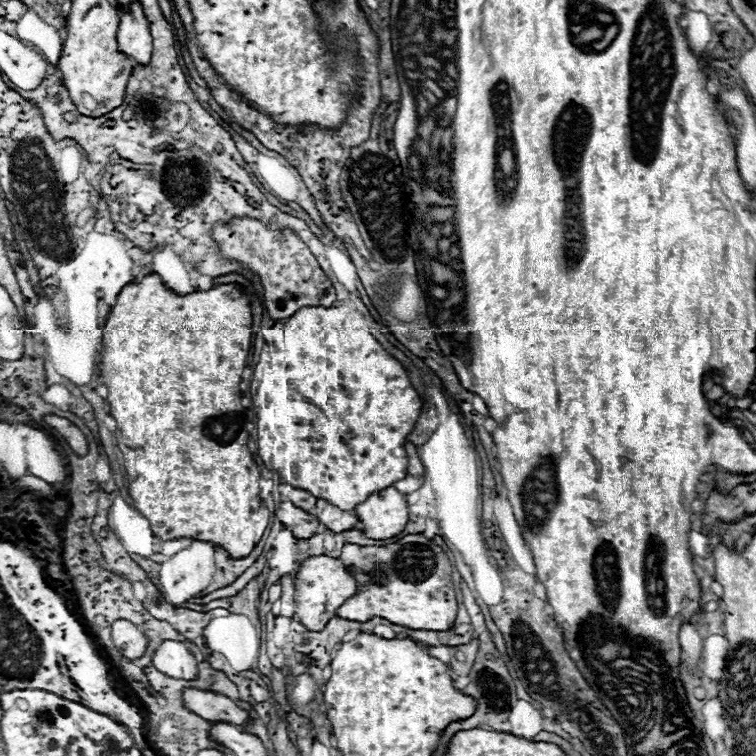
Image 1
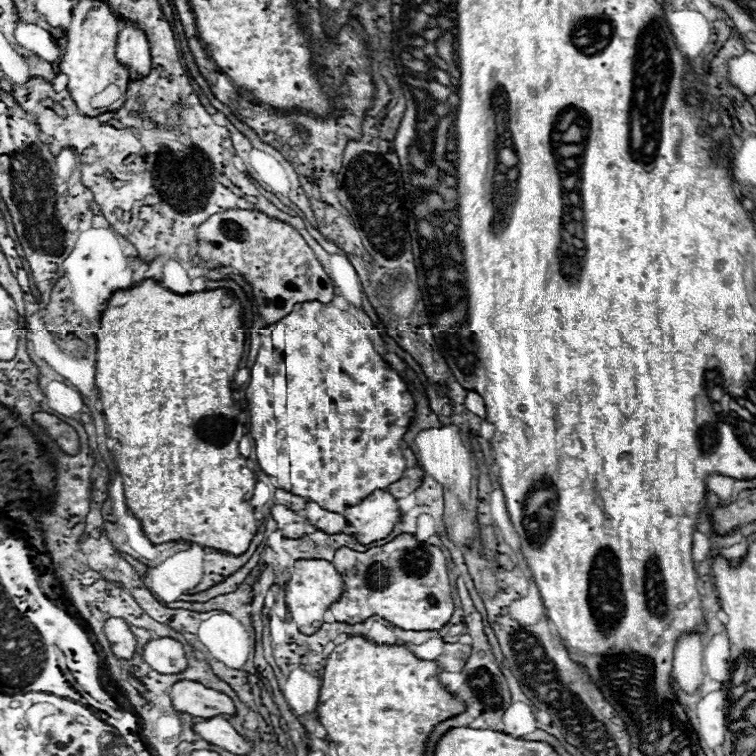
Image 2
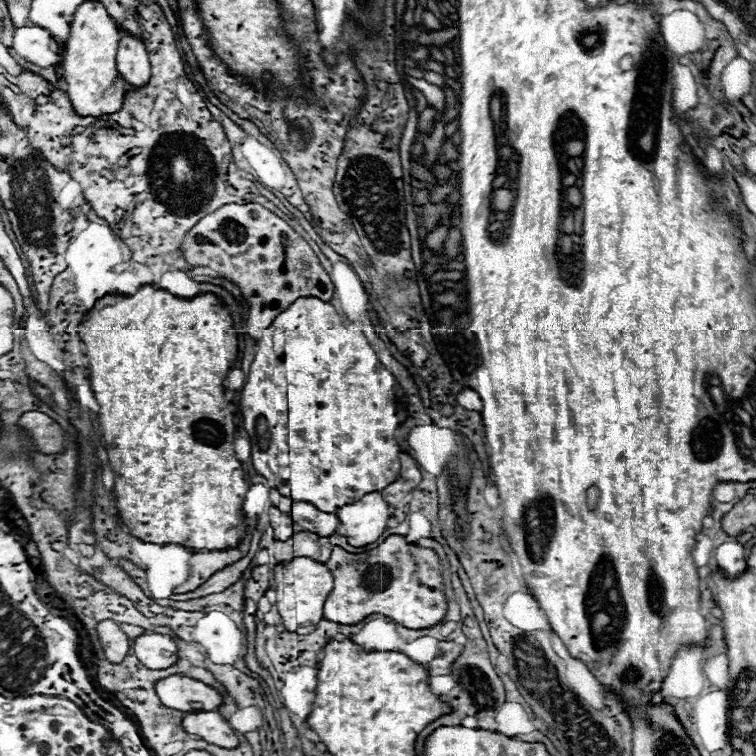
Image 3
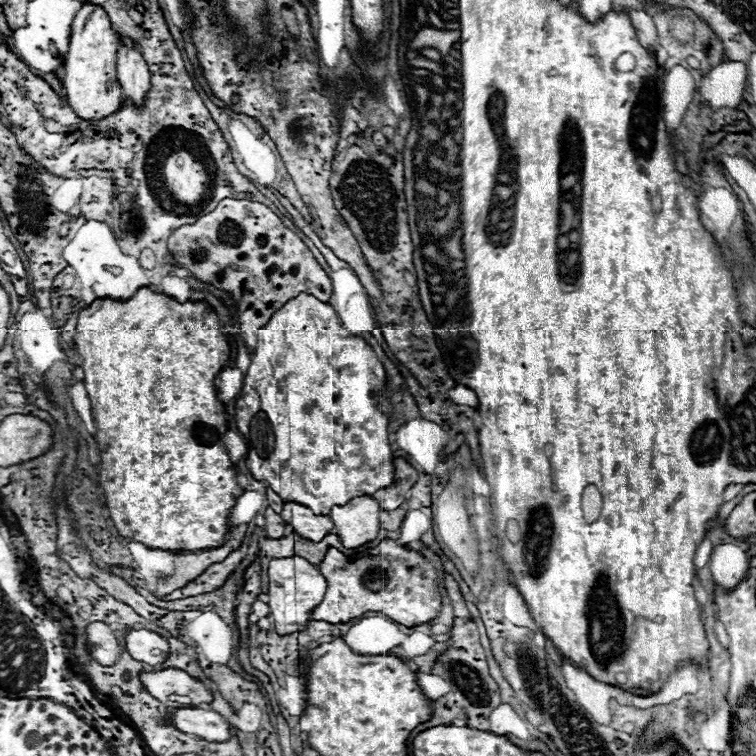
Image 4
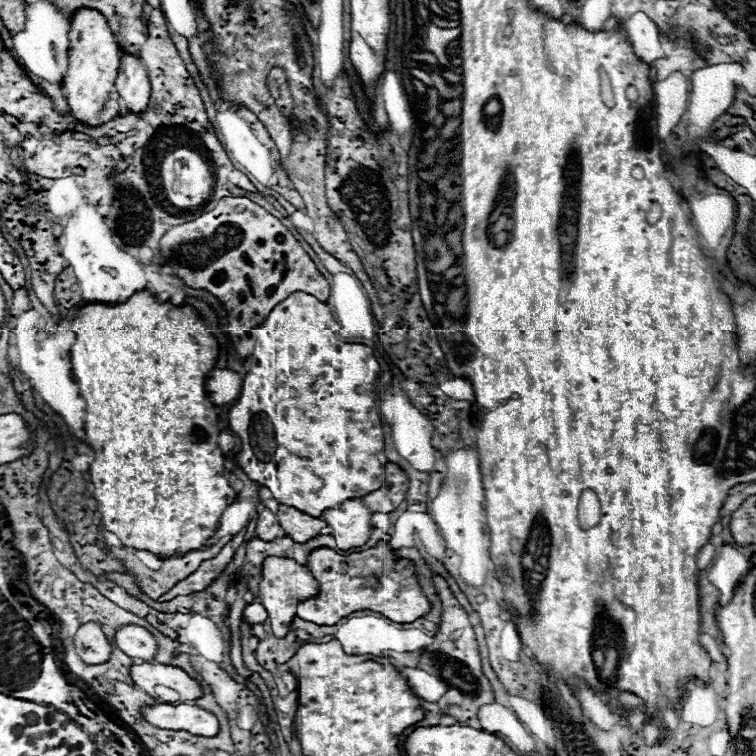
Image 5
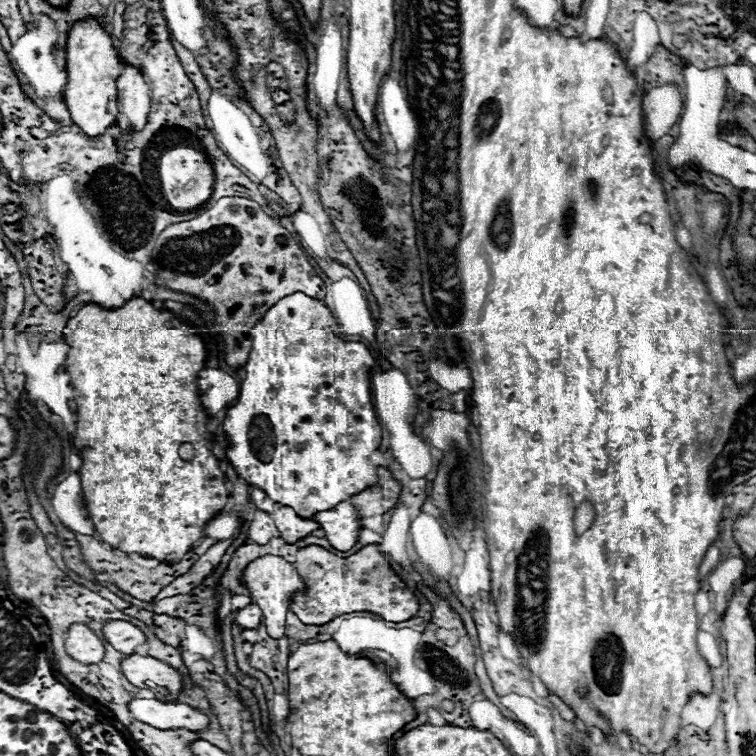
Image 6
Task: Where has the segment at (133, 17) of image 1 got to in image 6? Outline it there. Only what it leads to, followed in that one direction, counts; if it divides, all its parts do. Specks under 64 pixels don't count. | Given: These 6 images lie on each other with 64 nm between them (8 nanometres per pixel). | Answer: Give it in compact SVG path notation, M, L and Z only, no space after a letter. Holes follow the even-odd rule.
M124 64L124 74L120 74L120 80L116 80L116 88L118 112L124 116L124 122L132 132L140 132L146 126L150 112L150 96L144 76L136 68Z

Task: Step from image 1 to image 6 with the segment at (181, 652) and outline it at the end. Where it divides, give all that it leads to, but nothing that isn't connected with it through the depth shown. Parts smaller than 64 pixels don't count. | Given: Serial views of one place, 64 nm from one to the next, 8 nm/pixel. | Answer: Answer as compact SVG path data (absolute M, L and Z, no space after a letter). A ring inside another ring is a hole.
M110 620L102 626L102 636L110 646L114 646L118 652L128 654L128 652L138 652L140 644L146 644L144 634L132 626L130 622L124 620Z

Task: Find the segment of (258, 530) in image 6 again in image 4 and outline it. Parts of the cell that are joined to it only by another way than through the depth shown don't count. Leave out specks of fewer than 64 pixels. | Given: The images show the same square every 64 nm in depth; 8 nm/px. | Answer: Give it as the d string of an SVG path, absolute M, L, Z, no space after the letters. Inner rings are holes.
M272 508L264 510L264 520L266 520L266 524L264 524L266 538L284 538L284 536L292 534L292 528L288 528Z

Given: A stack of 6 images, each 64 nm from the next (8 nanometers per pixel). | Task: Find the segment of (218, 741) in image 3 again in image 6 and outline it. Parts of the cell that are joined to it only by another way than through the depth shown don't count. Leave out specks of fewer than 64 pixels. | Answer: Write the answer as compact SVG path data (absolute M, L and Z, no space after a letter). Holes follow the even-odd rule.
M134 698L128 702L130 714L154 728L168 730L168 728L188 728L188 730L200 730L206 728L208 718L200 710L190 708L188 704L174 704L170 700L146 700L146 698Z

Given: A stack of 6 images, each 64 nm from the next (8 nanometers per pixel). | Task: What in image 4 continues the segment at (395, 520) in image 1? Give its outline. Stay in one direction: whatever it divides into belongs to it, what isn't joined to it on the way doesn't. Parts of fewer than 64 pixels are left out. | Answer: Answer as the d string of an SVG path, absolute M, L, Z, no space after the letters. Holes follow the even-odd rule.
M360 496L344 506L334 506L330 518L334 522L334 532L344 548L358 548L374 540L380 530L380 506L370 496Z

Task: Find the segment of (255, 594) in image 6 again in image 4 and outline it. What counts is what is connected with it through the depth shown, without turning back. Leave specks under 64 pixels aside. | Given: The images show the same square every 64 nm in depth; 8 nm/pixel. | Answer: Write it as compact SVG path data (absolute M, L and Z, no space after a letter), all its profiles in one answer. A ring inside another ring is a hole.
M292 556L292 558L272 558L268 564L268 606L270 614L274 618L274 630L276 634L292 634L300 632L304 628L304 622L308 622L308 612L322 602L326 592L326 580L320 574L320 570L310 564L304 558Z

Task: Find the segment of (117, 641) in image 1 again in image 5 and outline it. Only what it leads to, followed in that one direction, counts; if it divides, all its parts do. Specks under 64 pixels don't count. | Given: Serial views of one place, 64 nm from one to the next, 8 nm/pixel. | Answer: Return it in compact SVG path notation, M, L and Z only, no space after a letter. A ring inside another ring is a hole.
M88 622L76 630L74 650L86 664L104 664L110 658L112 644L98 624Z

